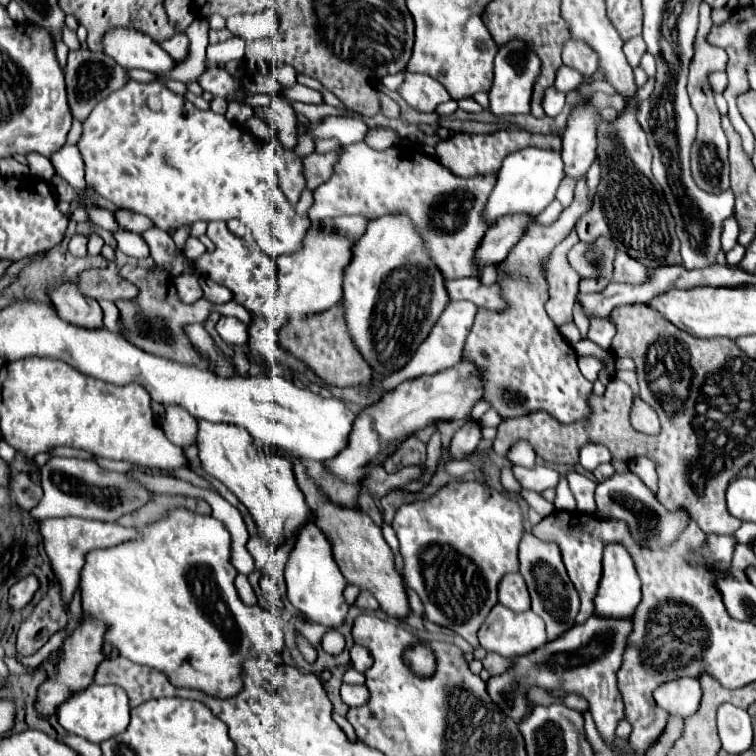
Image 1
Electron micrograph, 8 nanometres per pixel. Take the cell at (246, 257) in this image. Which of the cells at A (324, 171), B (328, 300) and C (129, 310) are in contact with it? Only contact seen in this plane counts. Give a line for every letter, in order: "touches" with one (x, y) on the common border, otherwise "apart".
A: apart
B: touches (276, 277)
C: touches (241, 304)

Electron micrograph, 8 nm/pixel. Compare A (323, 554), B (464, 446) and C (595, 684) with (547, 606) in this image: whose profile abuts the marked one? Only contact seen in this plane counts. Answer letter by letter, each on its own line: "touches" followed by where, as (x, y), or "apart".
A: apart
B: apart
C: touches (562, 633)

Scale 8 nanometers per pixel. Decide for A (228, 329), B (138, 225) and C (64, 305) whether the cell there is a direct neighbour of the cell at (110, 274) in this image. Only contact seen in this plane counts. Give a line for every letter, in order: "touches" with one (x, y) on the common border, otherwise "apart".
A: apart
B: apart
C: touches (82, 292)

